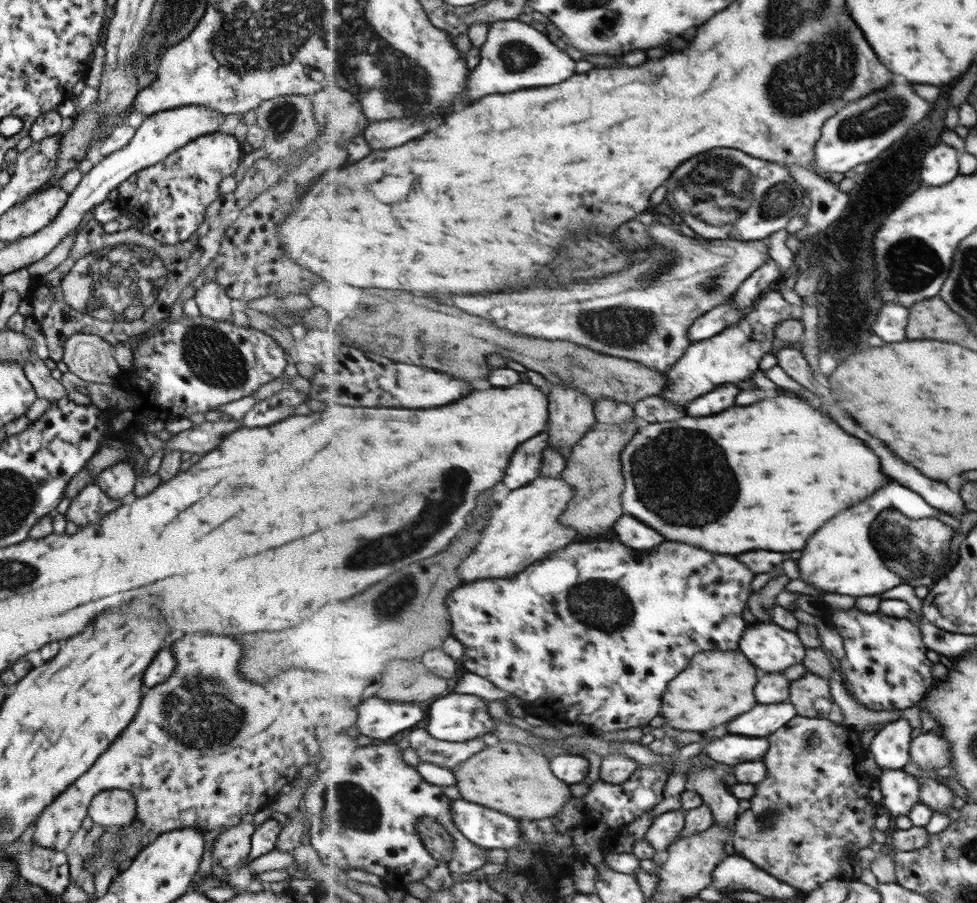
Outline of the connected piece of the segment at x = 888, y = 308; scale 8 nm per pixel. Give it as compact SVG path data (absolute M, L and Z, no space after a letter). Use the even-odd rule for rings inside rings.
M889 302L883 306L879 318L873 324L873 332L879 334L885 342L903 342L907 340L907 325L909 325L910 308L905 308L897 302Z

